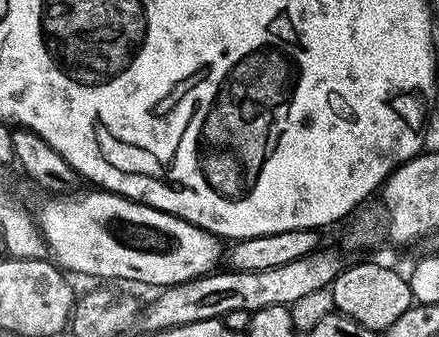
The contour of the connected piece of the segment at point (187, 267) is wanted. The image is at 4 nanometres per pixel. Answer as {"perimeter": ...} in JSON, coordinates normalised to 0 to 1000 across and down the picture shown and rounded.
{"perimeter":[[[146,567],[134,579],[118,579],[112,596],[100,596],[91,608],[91,650],[87,644],[87,680],[96,694],[98,718],[107,748],[123,766],[125,783],[139,801],[164,810],[194,810],[200,822],[257,822],[264,834],[312,834],[319,846],[355,846],[353,852],[380,852],[424,840],[444,822],[460,822],[469,810],[481,810],[494,795],[492,786],[506,774],[506,715],[483,691],[472,691],[467,680],[453,680],[442,662],[433,662],[412,644],[387,638],[378,626],[360,626],[339,608],[326,608],[319,596],[298,596],[294,585],[271,585],[267,573],[244,567],[210,567],[219,573],[164,573]]]}

